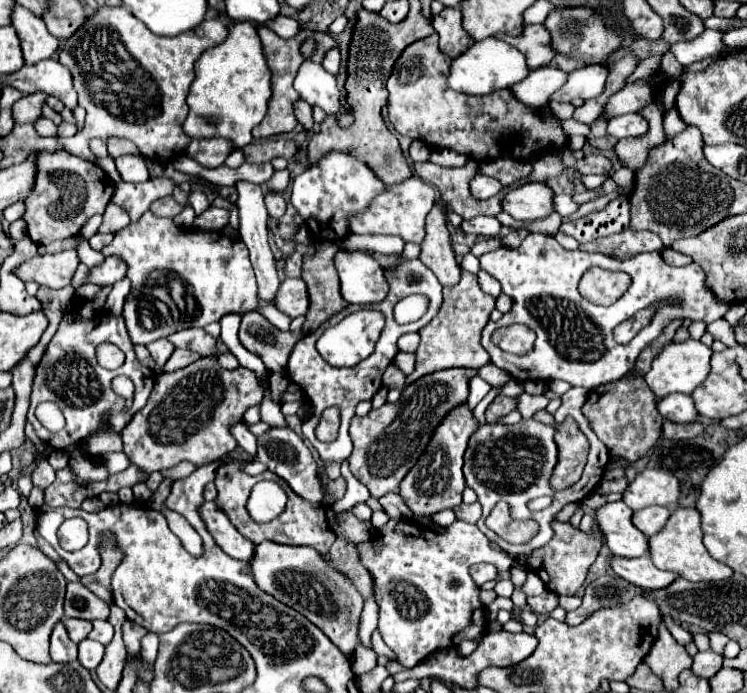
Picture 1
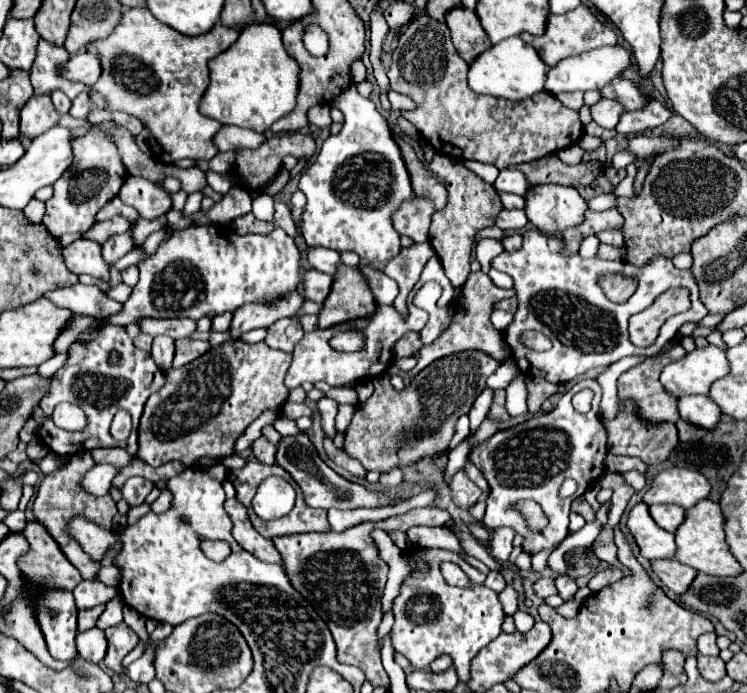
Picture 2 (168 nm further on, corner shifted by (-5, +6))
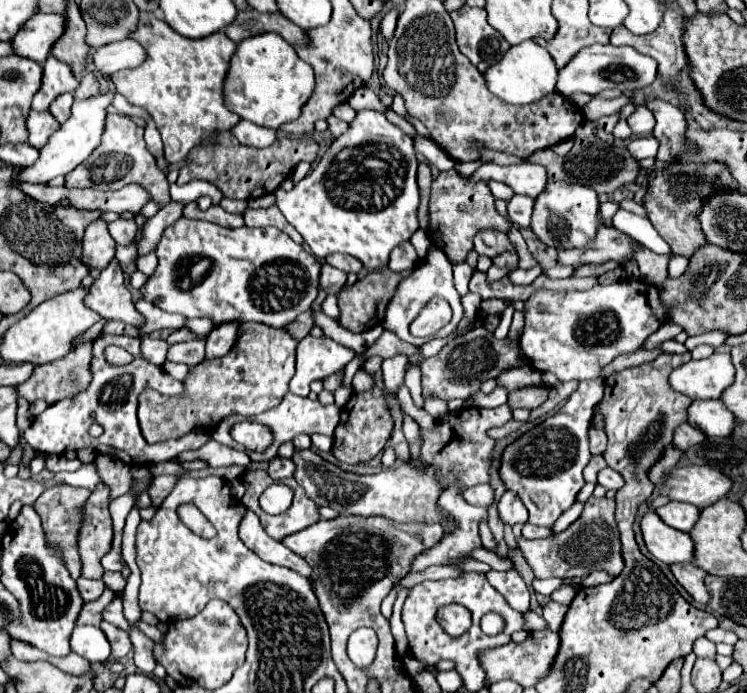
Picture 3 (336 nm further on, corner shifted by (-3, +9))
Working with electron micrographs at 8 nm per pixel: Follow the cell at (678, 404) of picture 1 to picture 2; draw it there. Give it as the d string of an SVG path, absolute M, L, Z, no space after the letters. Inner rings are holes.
M687 395L679 399L679 415L697 427L713 429L721 411L707 395Z

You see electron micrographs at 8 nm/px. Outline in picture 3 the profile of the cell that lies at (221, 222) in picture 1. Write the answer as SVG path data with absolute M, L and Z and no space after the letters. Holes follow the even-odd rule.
M223 198L223 200L221 200L221 208L225 208L227 212L233 212L233 214L243 214L243 212L247 210L247 200Z

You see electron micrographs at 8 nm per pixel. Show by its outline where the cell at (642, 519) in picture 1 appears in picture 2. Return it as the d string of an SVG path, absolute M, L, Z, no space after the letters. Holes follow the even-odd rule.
M649 505L649 513L651 513L653 521L669 533L675 533L677 527L685 519L685 509L675 507L675 505Z

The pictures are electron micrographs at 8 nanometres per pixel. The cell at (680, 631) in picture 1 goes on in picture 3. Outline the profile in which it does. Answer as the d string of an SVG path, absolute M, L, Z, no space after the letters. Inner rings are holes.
M603 468L603 470L597 474L597 482L599 482L601 486L613 488L613 490L617 490L617 488L623 486L623 478L619 478L617 472L611 470L611 468Z

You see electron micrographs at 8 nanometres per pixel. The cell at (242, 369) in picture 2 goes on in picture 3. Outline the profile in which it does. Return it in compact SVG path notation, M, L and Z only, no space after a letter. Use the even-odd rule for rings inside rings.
M241 322L239 336L227 356L211 362L205 360L191 368L183 396L163 398L153 388L145 388L139 394L137 418L145 440L157 444L169 438L179 438L195 426L213 430L229 414L251 418L275 408L287 394L287 384L295 374L295 348L297 340L285 328Z

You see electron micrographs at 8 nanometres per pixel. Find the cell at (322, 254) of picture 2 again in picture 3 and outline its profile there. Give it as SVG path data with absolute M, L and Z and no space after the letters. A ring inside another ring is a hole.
M331 254L325 258L325 262L329 266L335 266L335 268L341 268L345 272L355 272L359 274L363 270L363 264L355 258L355 256L349 256L349 254Z

